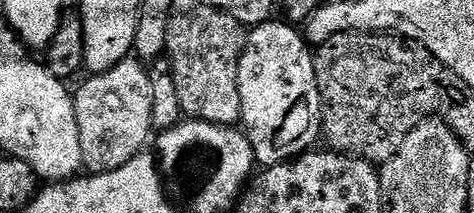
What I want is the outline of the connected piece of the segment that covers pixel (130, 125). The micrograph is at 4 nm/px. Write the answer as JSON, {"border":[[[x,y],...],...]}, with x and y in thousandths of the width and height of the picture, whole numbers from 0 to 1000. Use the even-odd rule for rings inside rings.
{"border":[[[274,268],[217,343],[190,347],[188,376],[158,427],[167,700],[175,700],[175,770],[194,817],[234,812],[308,704],[306,667],[327,615],[314,329],[295,277]]]}

